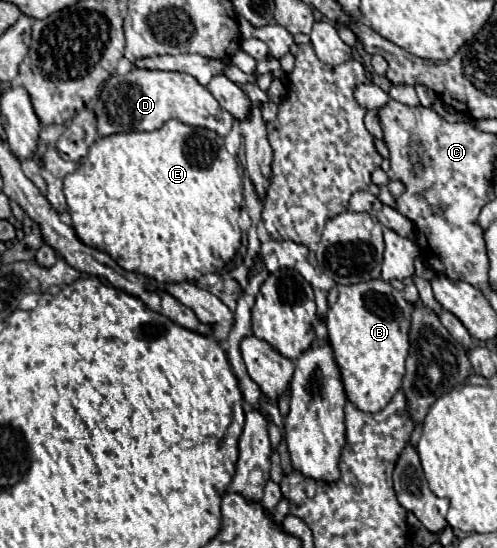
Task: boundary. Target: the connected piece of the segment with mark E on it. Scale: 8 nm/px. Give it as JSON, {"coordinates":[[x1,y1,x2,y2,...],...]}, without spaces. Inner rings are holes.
{"coordinates":[[169,120,159,130,153,130,153,132,119,132,105,138,97,138,93,146,89,148,85,162,79,164,79,168,73,174,65,176,65,198,69,204,69,214,73,220,75,234,79,236,81,242,107,252,121,268,143,274,155,282,195,282,207,272,221,270,237,254,241,246,241,230,237,222,239,222,241,204,243,204,243,180,239,174,237,156,225,150,223,138,217,132,207,128,193,128,179,120]]}

